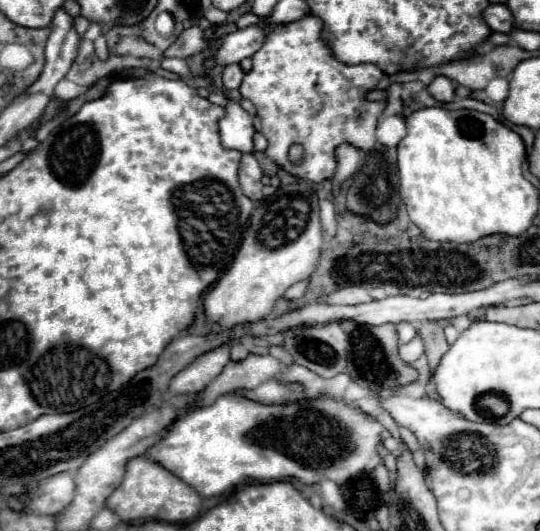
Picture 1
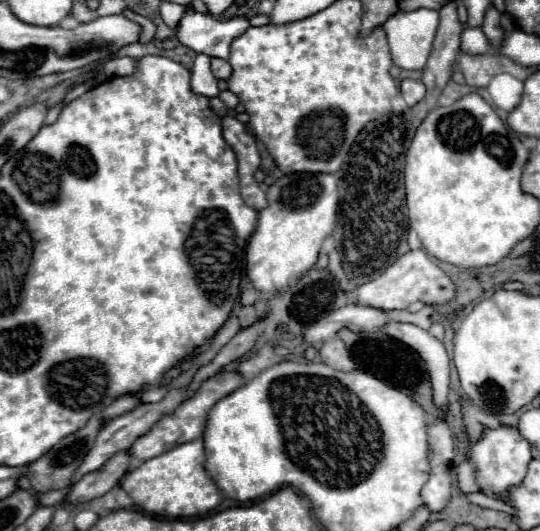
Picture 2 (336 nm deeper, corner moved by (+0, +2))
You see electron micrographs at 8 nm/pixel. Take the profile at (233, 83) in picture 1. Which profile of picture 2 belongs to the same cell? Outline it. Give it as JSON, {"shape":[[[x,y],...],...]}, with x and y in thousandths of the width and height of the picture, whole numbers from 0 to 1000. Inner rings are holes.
{"shape":[[[391,111],[391,130],[394,130],[394,141],[402,145],[402,149],[424,149],[428,145],[428,122],[420,119],[420,115],[413,115],[413,111]]]}

